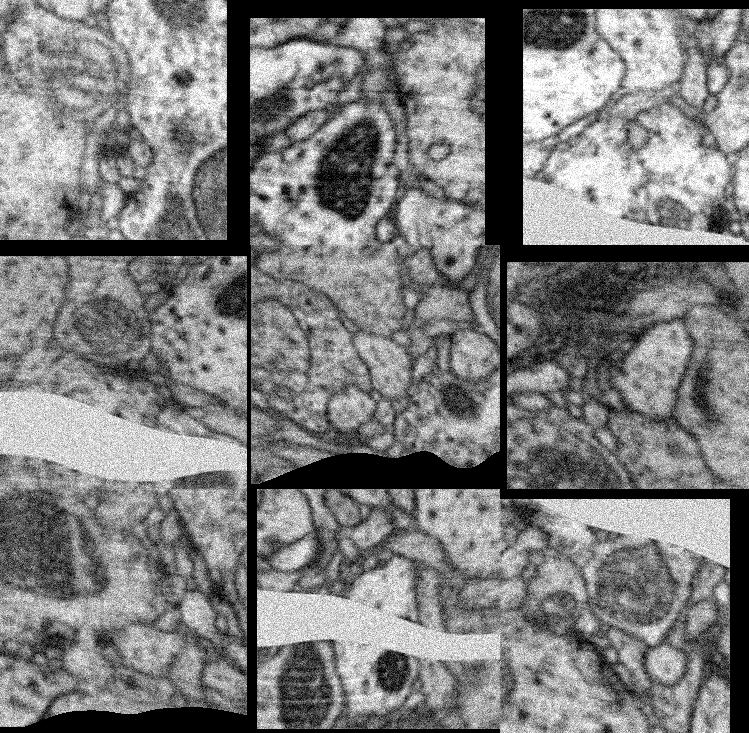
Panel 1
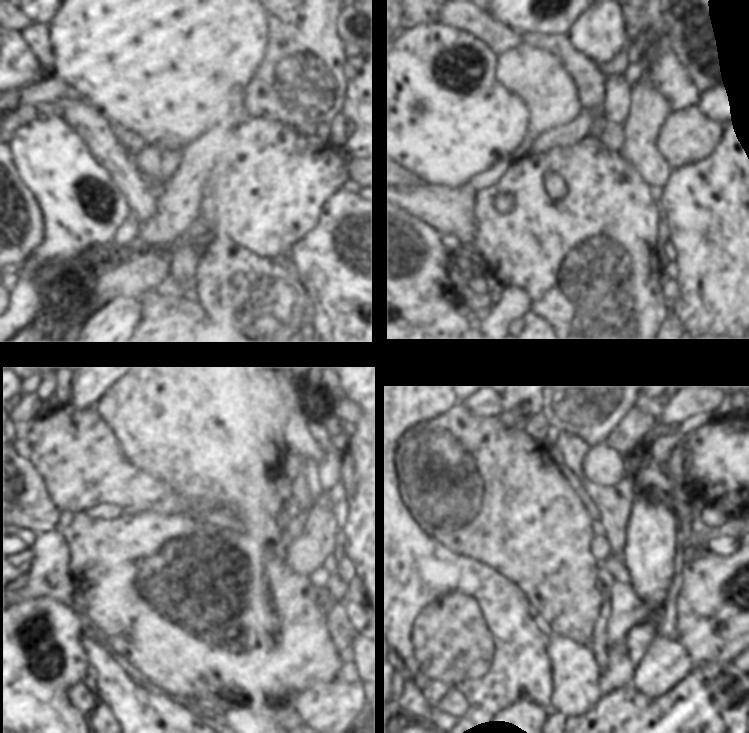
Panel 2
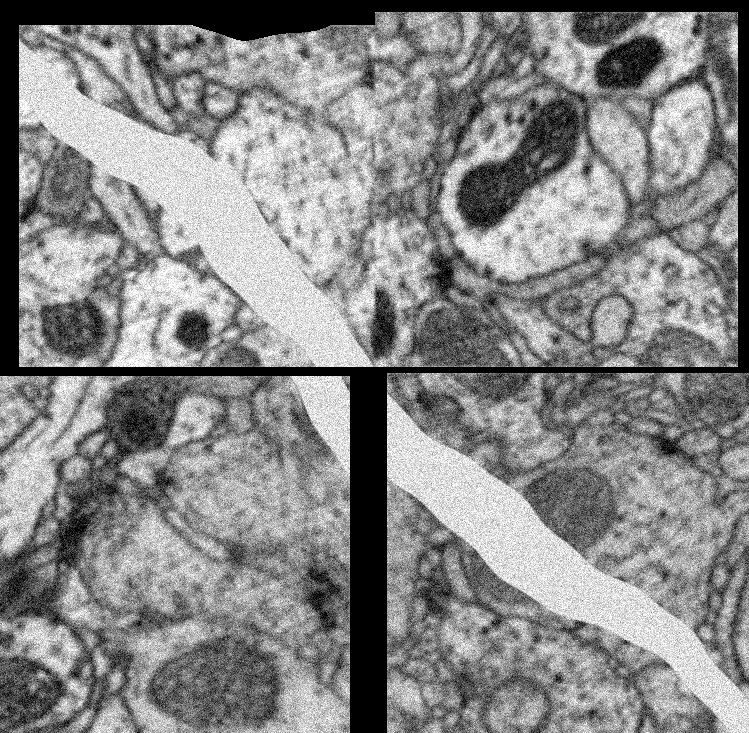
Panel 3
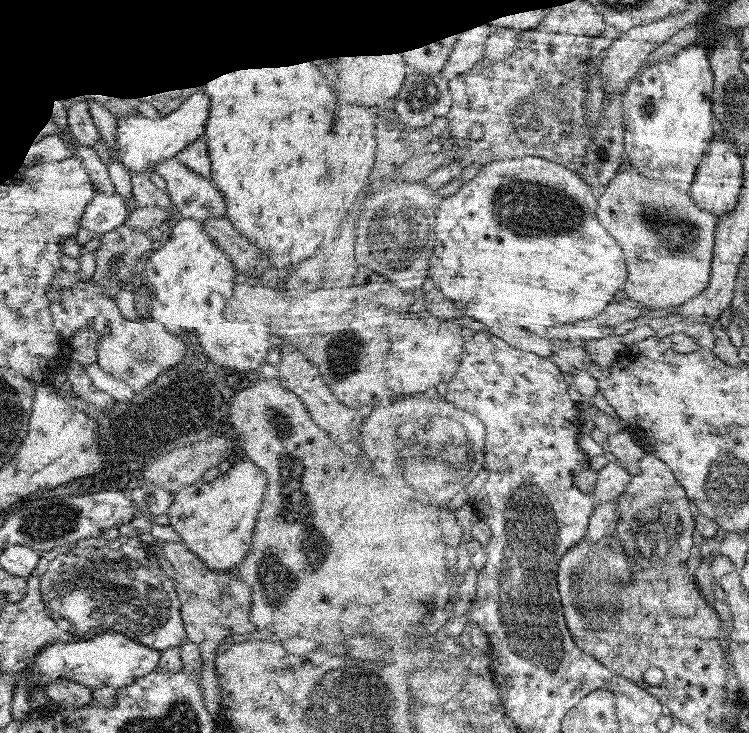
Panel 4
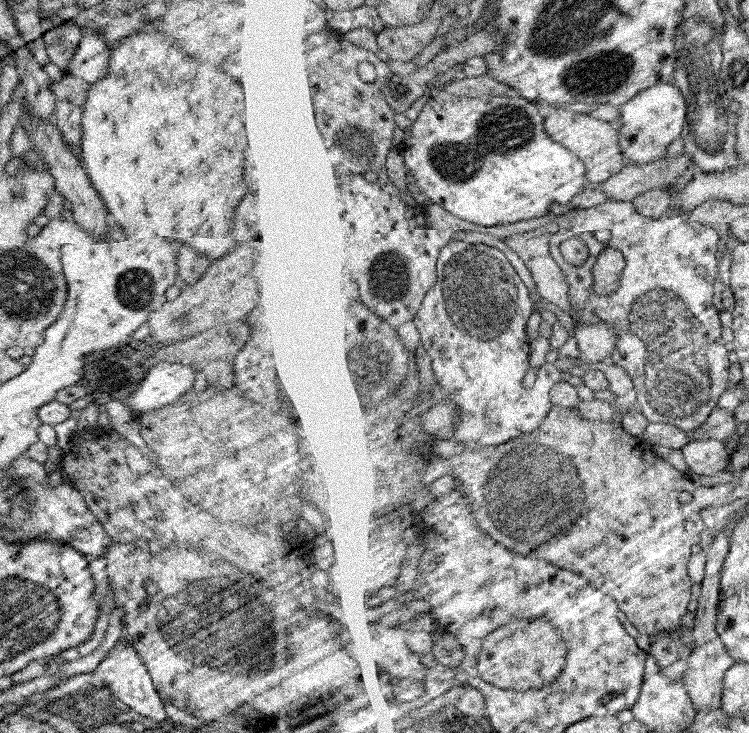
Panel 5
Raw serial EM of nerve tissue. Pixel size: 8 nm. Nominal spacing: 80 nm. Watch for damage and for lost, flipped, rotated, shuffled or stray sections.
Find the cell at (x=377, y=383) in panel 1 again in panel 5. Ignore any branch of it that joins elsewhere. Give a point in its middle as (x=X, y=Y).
(x=664, y=706)

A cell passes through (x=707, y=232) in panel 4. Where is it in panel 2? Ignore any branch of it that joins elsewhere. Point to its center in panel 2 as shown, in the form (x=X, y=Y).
(x=554, y=98)

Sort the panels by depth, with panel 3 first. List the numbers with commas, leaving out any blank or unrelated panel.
3, 5, 2, 1, 4

